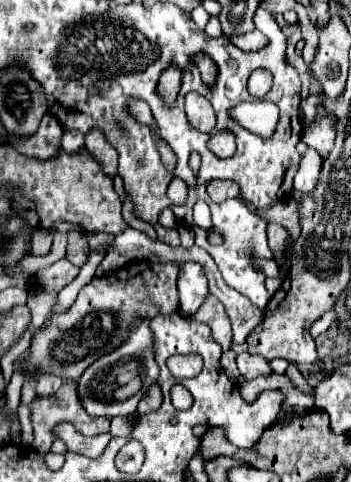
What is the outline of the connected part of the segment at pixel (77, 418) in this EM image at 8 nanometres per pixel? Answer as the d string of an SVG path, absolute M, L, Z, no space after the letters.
M64 382L60 386L60 390L50 396L50 398L44 398L44 400L34 400L30 404L30 410L32 410L32 426L34 426L34 442L32 442L32 448L38 452L38 454L46 454L54 442L54 434L52 434L52 428L58 424L58 422L72 422L84 436L98 436L98 434L104 434L108 432L110 428L110 420L108 418L94 418L94 416L88 416L88 412L82 408L82 402L78 400L78 384L76 382Z

